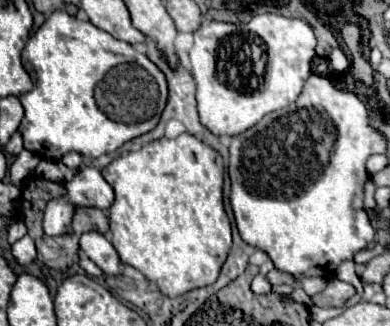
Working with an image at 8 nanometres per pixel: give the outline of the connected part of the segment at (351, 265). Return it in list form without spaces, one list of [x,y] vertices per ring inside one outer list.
[[[343,262],[343,264],[335,270],[335,276],[337,276],[339,280],[349,282],[349,284],[353,284],[353,286],[355,286],[357,294],[353,296],[351,304],[359,302],[359,300],[361,300],[361,296],[363,296],[363,284],[361,284],[361,278],[357,276],[357,272],[355,272],[355,262]]]

